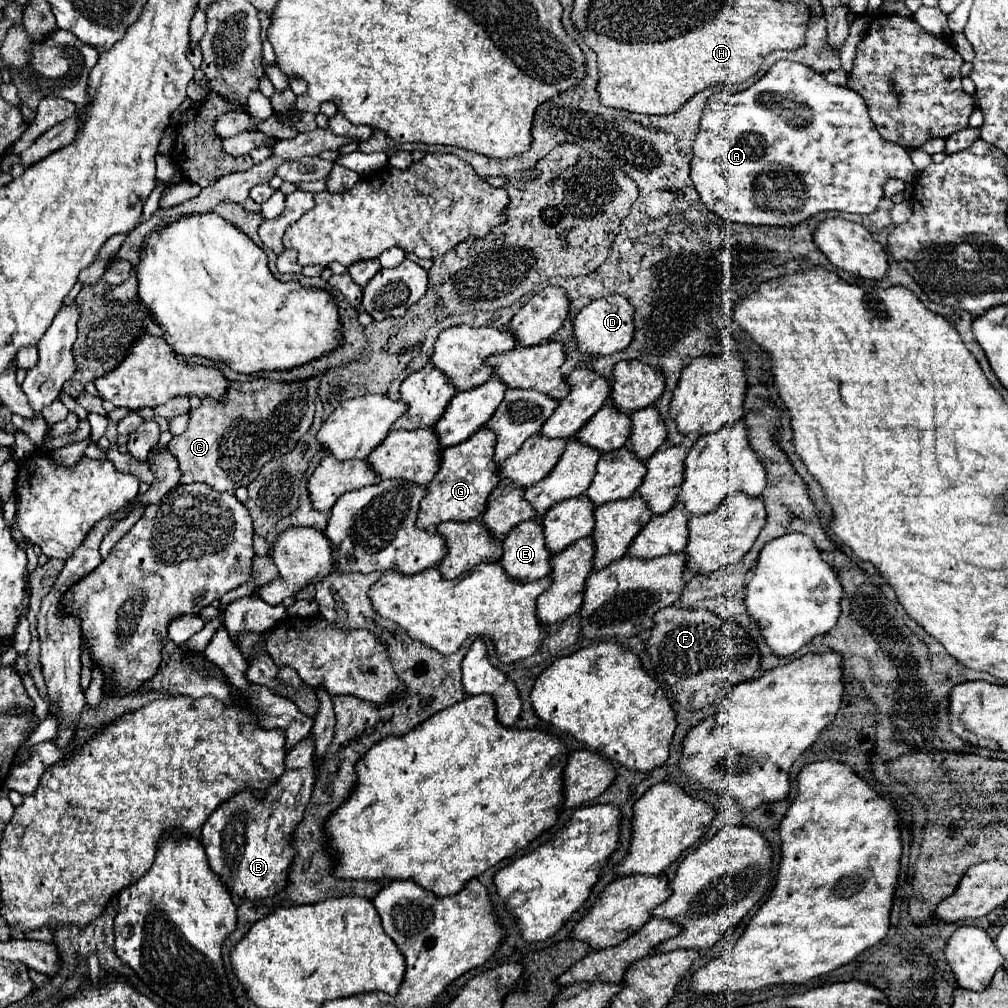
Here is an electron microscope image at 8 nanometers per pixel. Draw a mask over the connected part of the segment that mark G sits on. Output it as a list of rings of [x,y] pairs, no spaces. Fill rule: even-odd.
[[[482,427],[470,439],[444,449],[440,471],[436,479],[428,485],[428,495],[420,503],[420,513],[416,527],[420,529],[436,529],[444,521],[470,521],[478,519],[488,507],[488,495],[500,483],[498,465],[494,463],[494,431]]]

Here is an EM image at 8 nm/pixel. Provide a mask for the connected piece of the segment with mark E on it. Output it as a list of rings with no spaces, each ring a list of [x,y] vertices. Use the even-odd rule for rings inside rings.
[[[524,521],[504,539],[504,553],[500,563],[510,579],[528,583],[550,575],[550,557],[552,553],[546,547],[542,523]]]

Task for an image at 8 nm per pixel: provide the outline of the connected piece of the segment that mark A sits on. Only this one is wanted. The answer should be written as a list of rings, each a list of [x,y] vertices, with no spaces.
[[[778,61],[772,65],[772,69],[760,79],[756,81],[750,89],[740,91],[740,93],[716,93],[708,99],[708,105],[704,109],[702,121],[700,121],[700,133],[694,141],[694,159],[690,161],[690,179],[702,199],[702,203],[718,217],[730,221],[730,223],[744,223],[744,225],[776,225],[776,227],[784,227],[784,225],[798,225],[810,217],[814,217],[816,213],[822,211],[842,211],[842,213],[858,213],[858,215],[870,215],[878,209],[878,203],[884,195],[884,183],[890,177],[902,179],[906,183],[912,183],[918,175],[918,169],[914,167],[908,151],[896,143],[888,143],[886,139],[880,137],[880,133],[876,131],[874,123],[868,117],[868,107],[864,103],[864,99],[860,99],[860,95],[856,95],[856,91],[848,89],[848,87],[838,87],[832,85],[824,79],[824,75],[812,71],[810,67],[802,65],[802,63],[794,63],[794,61]]]

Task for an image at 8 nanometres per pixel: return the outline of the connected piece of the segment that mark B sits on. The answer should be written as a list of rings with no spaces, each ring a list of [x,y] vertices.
[[[308,737],[302,743],[298,743],[292,751],[288,751],[288,755],[286,755],[286,773],[278,779],[276,785],[270,787],[270,791],[268,791],[268,795],[264,795],[264,799],[258,801],[246,789],[244,793],[238,793],[236,797],[232,797],[224,805],[220,805],[210,815],[206,825],[202,827],[200,841],[206,849],[210,869],[220,877],[220,881],[224,883],[224,887],[228,889],[228,893],[232,897],[266,899],[266,897],[272,897],[272,895],[284,891],[292,859],[298,853],[294,849],[294,831],[302,821],[304,809],[306,809],[306,805],[310,801],[310,795],[312,795],[312,789],[314,789],[314,761],[312,761],[312,757],[314,757],[314,739]]]

